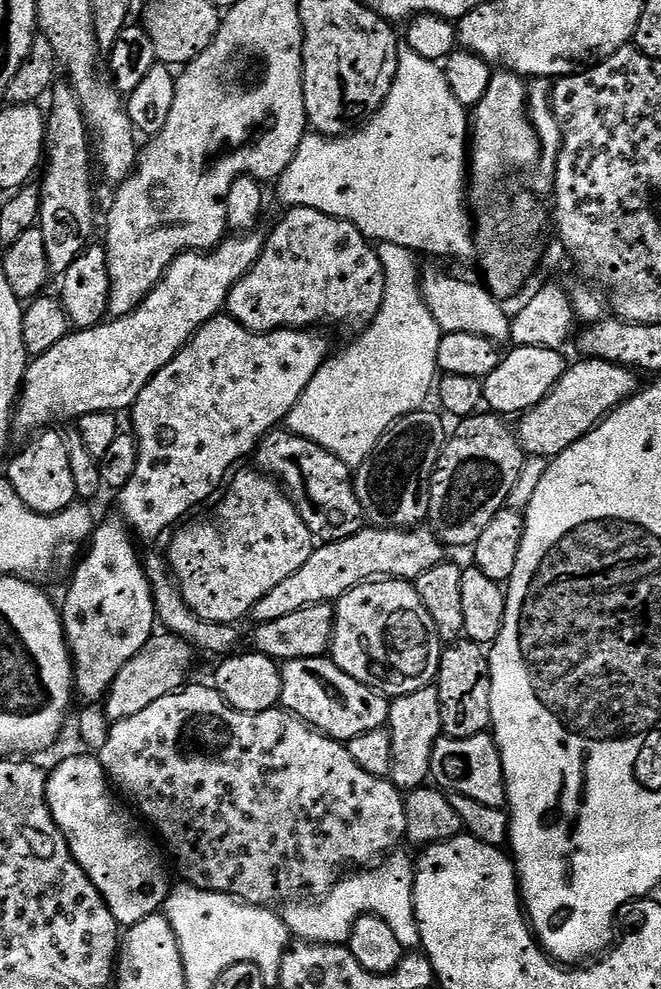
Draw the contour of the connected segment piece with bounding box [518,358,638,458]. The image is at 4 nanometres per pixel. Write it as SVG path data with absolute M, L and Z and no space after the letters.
M580 358L577 364L575 362L569 363L568 369L562 374L562 378L558 378L554 390L550 390L550 394L546 394L546 398L542 398L542 402L538 402L538 406L534 406L519 417L518 439L525 453L528 456L546 456L551 458L562 454L570 446L574 446L574 442L581 440L591 428L596 427L619 404L623 404L631 396L636 395L638 391L636 376L637 373L633 369L623 368L620 364L611 364L605 360Z

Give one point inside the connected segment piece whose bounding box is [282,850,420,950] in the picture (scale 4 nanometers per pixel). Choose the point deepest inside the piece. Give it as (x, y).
(387, 891)

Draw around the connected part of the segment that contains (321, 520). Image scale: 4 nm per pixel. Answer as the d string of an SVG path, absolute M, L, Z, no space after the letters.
M273 430L257 444L254 453L255 460L255 467L259 471L279 481L284 491L292 499L292 505L298 510L302 522L306 522L310 534L317 541L329 544L345 540L358 534L360 529L365 527L364 511L356 497L353 469L345 466L334 454L330 454L330 450L322 450L322 446L287 430Z

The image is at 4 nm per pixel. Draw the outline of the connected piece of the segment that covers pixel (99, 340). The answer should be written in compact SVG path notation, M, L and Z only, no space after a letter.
M249 230L243 234L232 234L227 238L220 241L215 248L206 252L181 252L179 256L174 258L174 262L164 272L158 283L154 286L152 291L139 306L134 309L130 314L125 316L118 316L109 319L102 324L95 324L92 328L82 328L79 330L69 331L66 338L62 338L62 342L58 342L58 346L50 346L50 350L46 350L46 354L35 357L29 363L26 370L26 378L24 379L24 388L20 392L20 402L16 410L15 416L12 417L12 431L17 437L24 436L23 438L31 437L33 434L39 433L41 430L47 429L55 420L72 420L75 421L81 416L86 414L94 414L95 412L110 412L113 414L120 414L120 411L131 409L135 404L138 394L142 394L142 390L147 384L152 381L154 374L158 374L158 370L162 370L162 366L167 364L175 358L176 354L183 350L184 345L192 339L192 336L200 329L207 320L213 320L215 316L221 315L225 311L228 303L228 295L230 290L240 279L246 275L249 270L254 266L254 262L258 262L258 258L264 249L265 237L259 236L259 231Z

